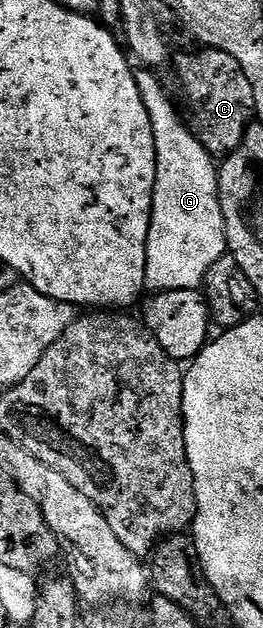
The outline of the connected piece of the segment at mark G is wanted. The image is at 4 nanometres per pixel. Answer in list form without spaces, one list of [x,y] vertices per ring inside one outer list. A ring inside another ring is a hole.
[[[139,70],[135,81],[153,122],[157,150],[155,208],[147,239],[147,288],[152,293],[169,290],[199,290],[217,258],[228,251],[227,231],[219,201],[219,173],[202,139],[183,125],[173,101],[151,70]]]

